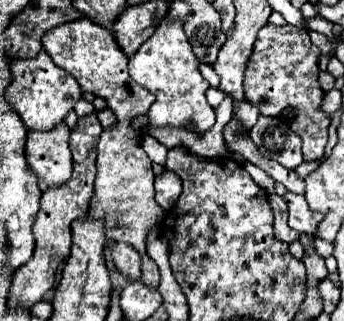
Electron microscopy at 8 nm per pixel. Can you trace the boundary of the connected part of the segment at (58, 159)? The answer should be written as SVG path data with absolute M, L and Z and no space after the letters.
M63 122L63 126L57 126L51 130L51 134L27 134L27 148L25 148L25 158L29 168L37 176L39 188L45 192L49 188L57 188L61 184L67 184L71 180L73 168L71 168L71 150L69 150L69 128Z

